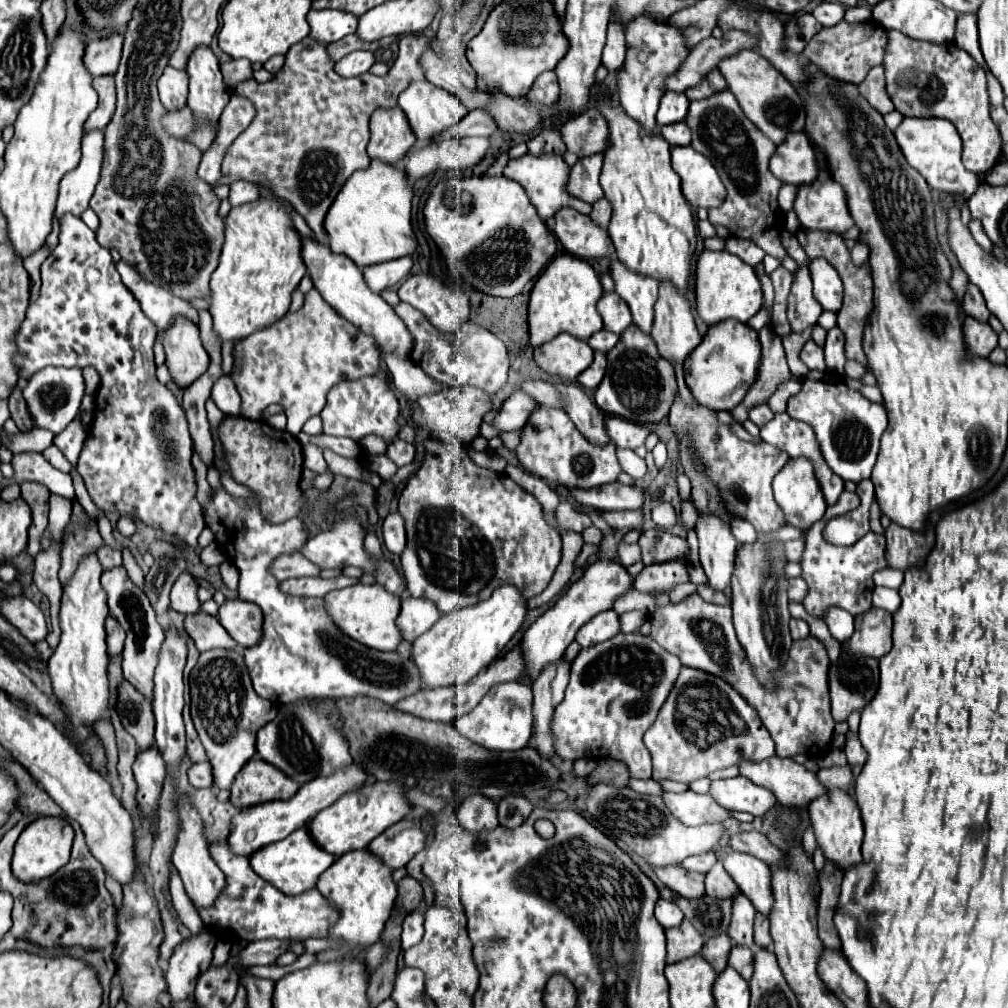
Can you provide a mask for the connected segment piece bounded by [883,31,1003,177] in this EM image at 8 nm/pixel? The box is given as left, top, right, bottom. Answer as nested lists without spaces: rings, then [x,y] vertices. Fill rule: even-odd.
[[[887,31],[885,81],[895,109],[905,117],[943,117],[949,119],[963,139],[963,165],[967,171],[985,177],[1003,155],[1003,141],[989,115],[987,73],[971,55],[955,43],[917,41],[901,31]]]

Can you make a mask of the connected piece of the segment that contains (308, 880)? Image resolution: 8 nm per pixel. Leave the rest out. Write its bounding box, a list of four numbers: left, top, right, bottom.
[251,829,335,895]

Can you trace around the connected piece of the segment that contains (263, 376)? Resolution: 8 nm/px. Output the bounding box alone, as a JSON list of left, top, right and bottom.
[231,289,381,435]

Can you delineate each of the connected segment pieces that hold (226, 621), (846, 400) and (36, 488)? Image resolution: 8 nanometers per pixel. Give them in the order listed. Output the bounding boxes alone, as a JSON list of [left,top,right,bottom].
[[219,601,263,649],[787,371,887,483],[21,483,51,557]]

